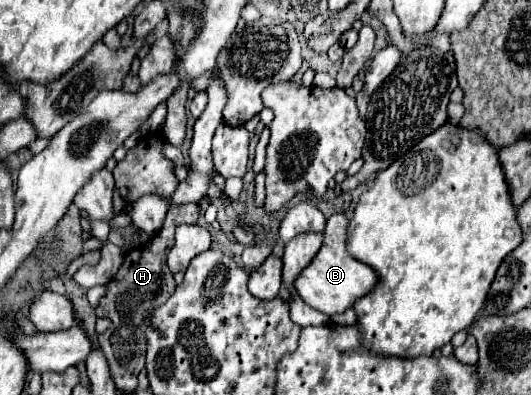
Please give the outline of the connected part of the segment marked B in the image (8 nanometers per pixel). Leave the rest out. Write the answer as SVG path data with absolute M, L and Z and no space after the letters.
M333 214L327 220L327 230L325 230L325 238L323 238L323 246L317 254L317 258L313 258L311 266L307 266L307 270L303 270L303 274L295 280L295 288L299 292L299 296L303 298L305 304L309 304L311 308L317 308L319 312L333 316L333 314L343 314L347 308L351 308L359 298L367 296L377 284L379 276L377 272L355 260L349 252L347 252L347 238L345 238L345 230L349 226L349 220L345 214Z

